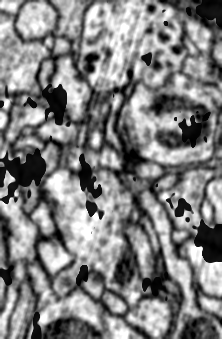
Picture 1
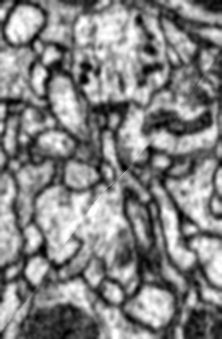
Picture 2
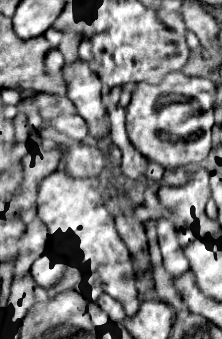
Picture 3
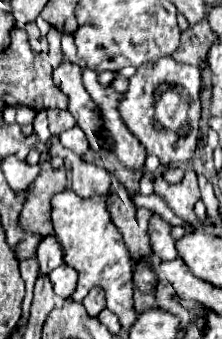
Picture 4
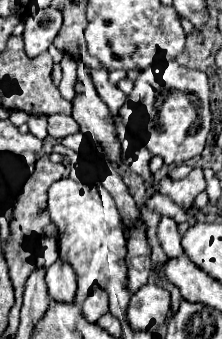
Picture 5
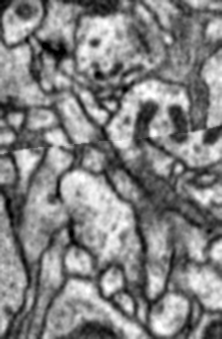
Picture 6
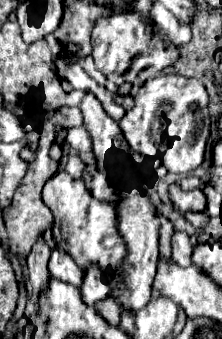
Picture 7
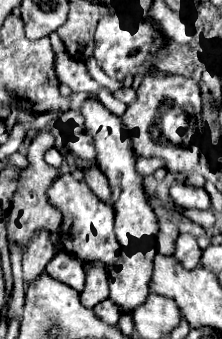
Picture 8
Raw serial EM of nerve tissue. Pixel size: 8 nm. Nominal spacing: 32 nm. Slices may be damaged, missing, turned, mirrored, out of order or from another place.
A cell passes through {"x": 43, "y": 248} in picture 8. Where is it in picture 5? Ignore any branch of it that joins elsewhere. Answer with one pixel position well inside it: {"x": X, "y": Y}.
{"x": 37, "y": 299}

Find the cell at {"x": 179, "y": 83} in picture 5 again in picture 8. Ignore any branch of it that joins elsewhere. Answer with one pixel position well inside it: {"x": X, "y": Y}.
{"x": 167, "y": 120}

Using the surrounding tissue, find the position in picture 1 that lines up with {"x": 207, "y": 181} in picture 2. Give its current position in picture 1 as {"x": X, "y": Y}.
{"x": 199, "y": 190}

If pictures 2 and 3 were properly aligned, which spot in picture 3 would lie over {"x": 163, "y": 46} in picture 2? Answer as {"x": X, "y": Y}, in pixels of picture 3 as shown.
{"x": 184, "y": 35}

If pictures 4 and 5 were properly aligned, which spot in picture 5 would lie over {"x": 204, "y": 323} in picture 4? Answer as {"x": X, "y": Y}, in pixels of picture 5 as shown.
{"x": 210, "y": 324}

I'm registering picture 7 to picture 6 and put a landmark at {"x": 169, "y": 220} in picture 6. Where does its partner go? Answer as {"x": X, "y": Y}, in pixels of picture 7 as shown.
{"x": 153, "y": 221}

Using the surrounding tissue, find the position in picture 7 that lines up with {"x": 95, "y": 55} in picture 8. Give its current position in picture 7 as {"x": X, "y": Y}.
{"x": 93, "y": 56}

